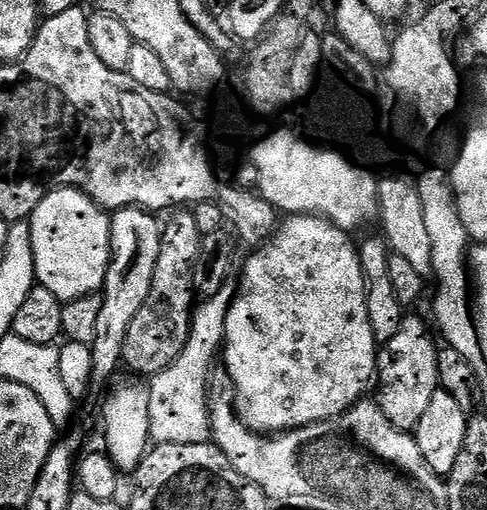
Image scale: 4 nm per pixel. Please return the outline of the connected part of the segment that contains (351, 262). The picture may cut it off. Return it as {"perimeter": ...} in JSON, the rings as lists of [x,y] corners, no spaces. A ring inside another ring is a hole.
{"perimeter":[[[313,213],[290,215],[277,226],[265,244],[255,248],[242,269],[242,278],[236,284],[234,300],[226,316],[226,335],[224,338],[224,354],[226,353],[226,373],[234,384],[232,404],[234,412],[248,428],[263,435],[277,435],[287,429],[303,429],[306,425],[315,425],[318,421],[327,421],[338,417],[367,396],[366,388],[371,388],[378,367],[379,346],[374,340],[372,325],[368,319],[368,303],[366,302],[366,276],[362,270],[362,258],[357,244],[350,242],[351,234],[329,221]]]}

